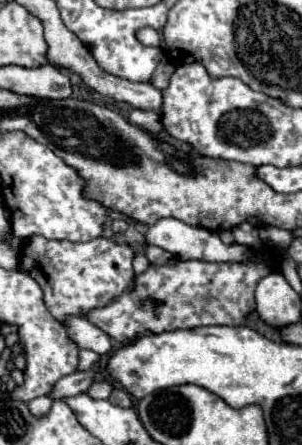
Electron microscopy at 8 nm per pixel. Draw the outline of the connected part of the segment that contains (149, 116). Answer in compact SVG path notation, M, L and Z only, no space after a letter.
M132 110L128 116L130 124L140 126L142 130L150 132L150 134L158 134L162 132L162 124L160 124L160 116L154 110Z

